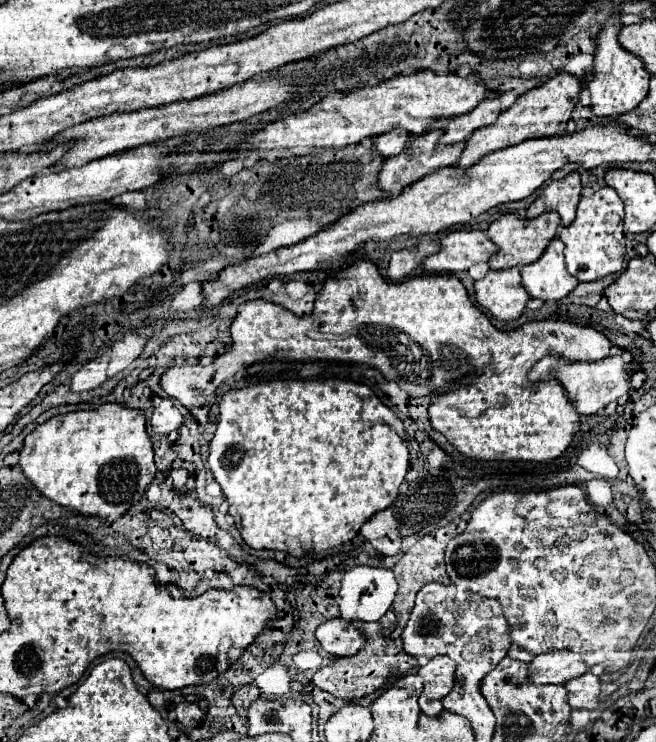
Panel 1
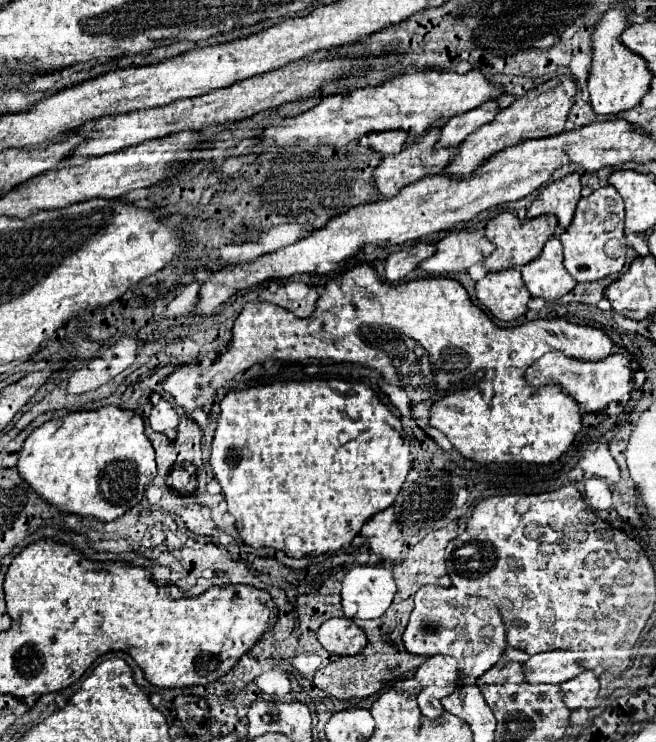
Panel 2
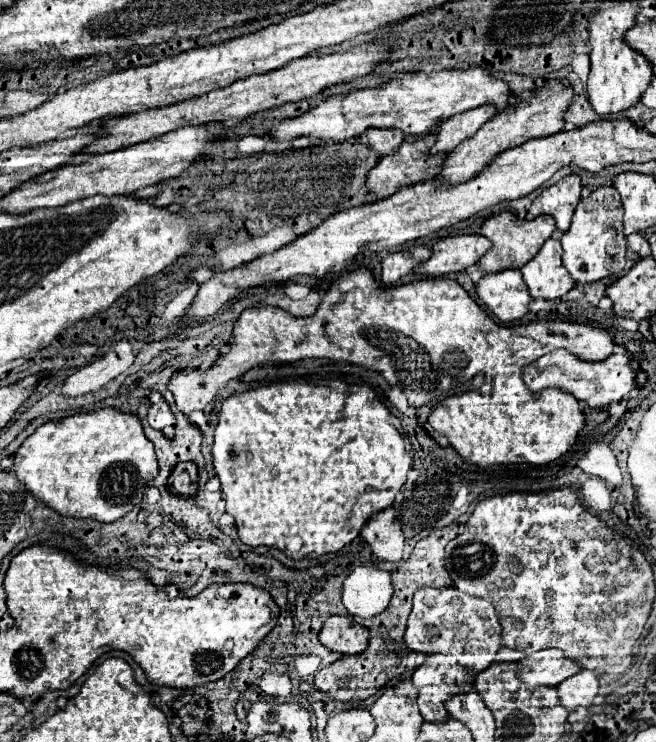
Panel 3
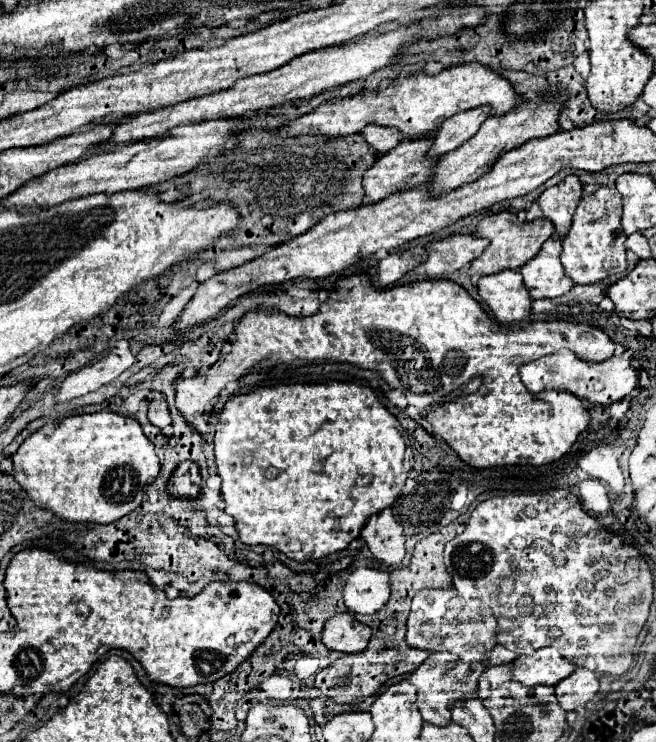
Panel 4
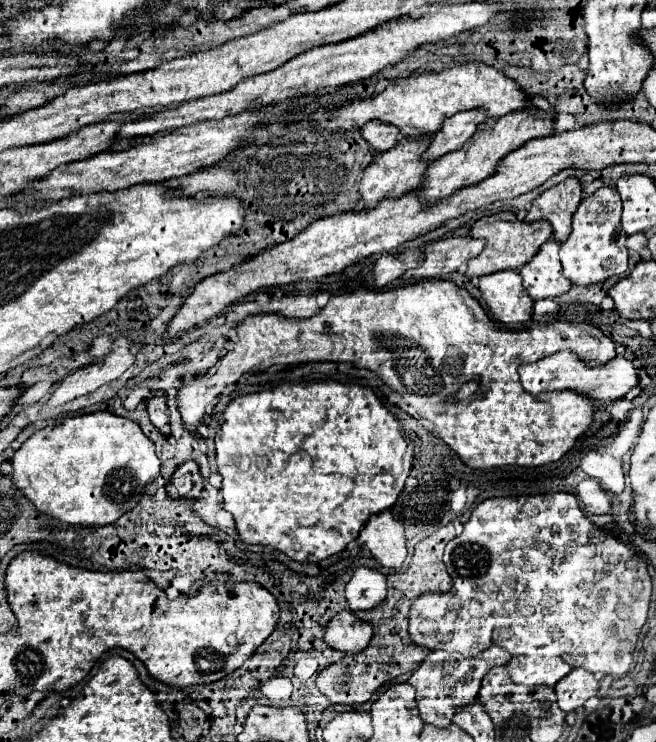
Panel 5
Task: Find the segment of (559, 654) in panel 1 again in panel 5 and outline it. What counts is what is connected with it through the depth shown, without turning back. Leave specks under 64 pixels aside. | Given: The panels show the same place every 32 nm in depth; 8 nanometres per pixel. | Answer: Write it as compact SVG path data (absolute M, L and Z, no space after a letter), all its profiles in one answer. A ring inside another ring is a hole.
M512 656L506 664L506 674L514 684L522 684L526 688L534 686L554 686L560 678L564 678L572 666L554 658L534 658L534 656Z

